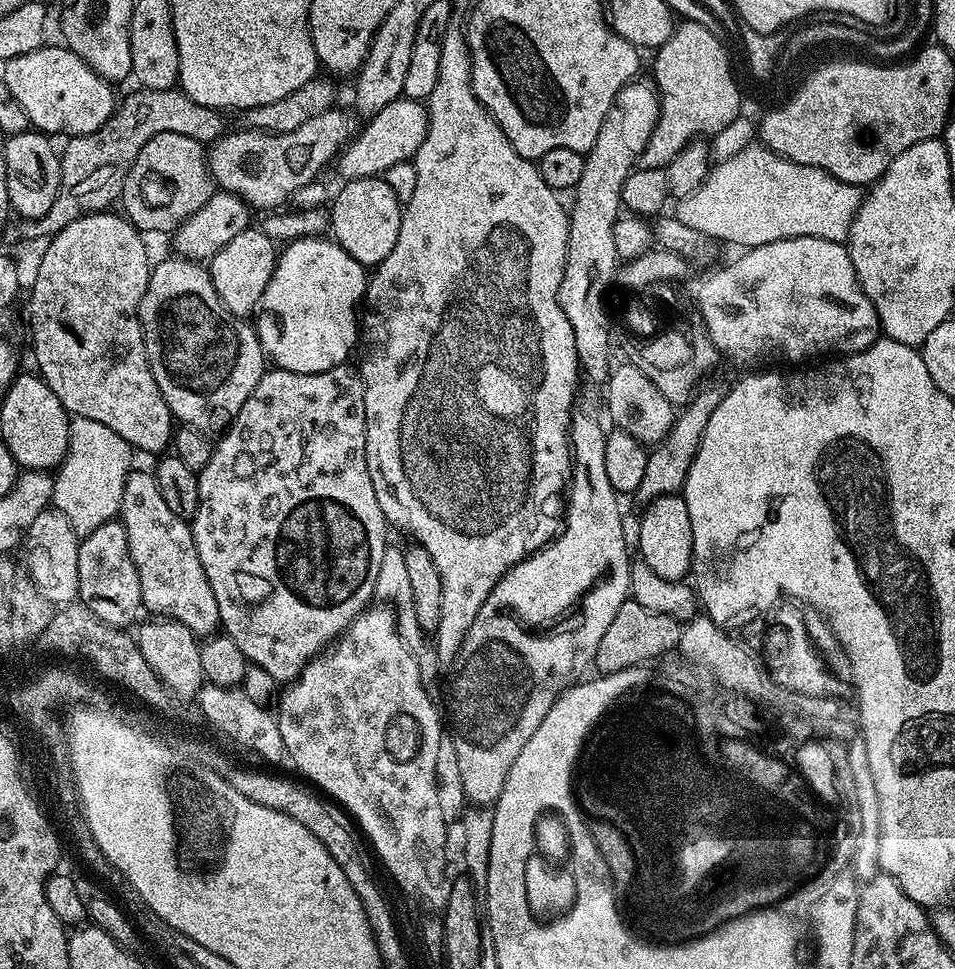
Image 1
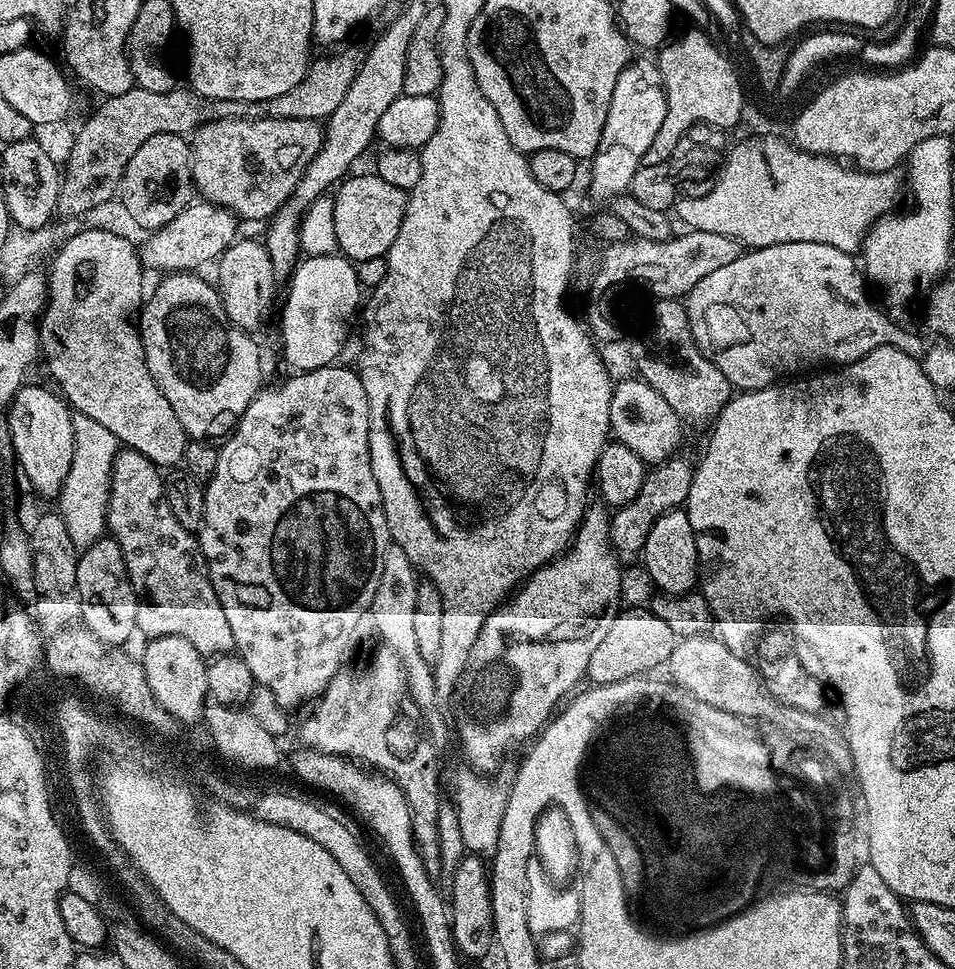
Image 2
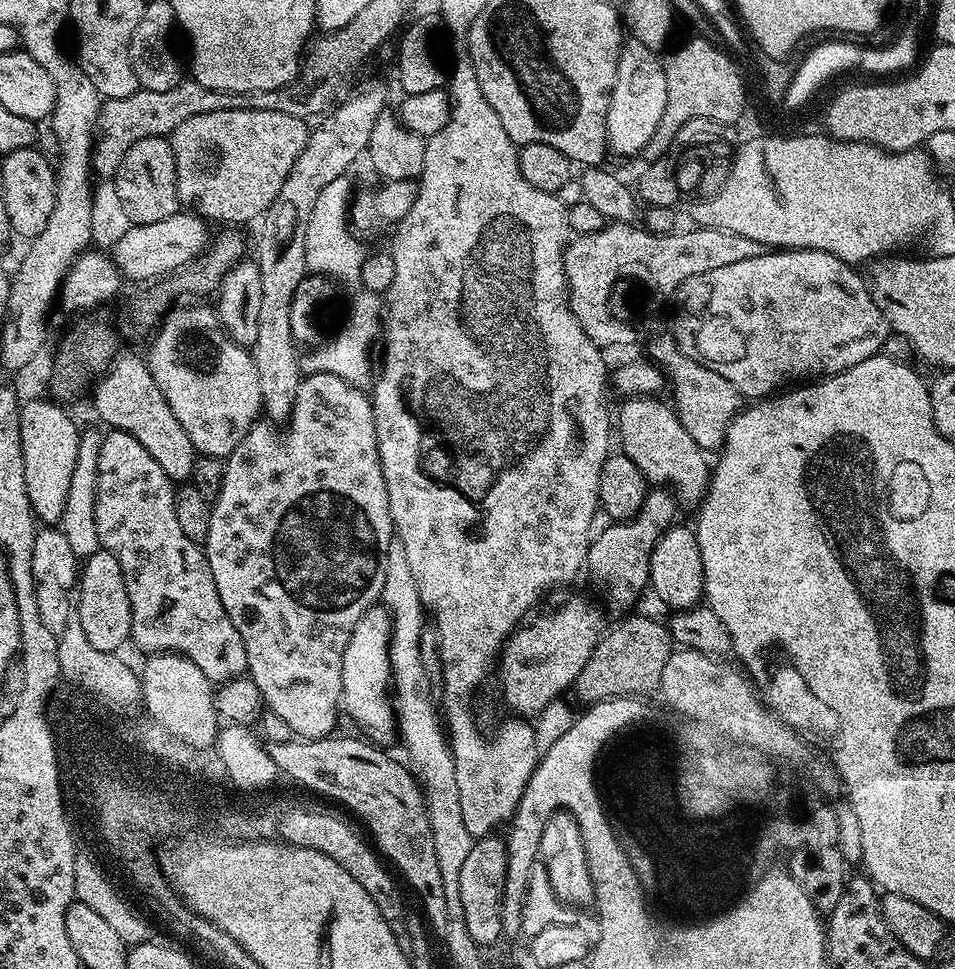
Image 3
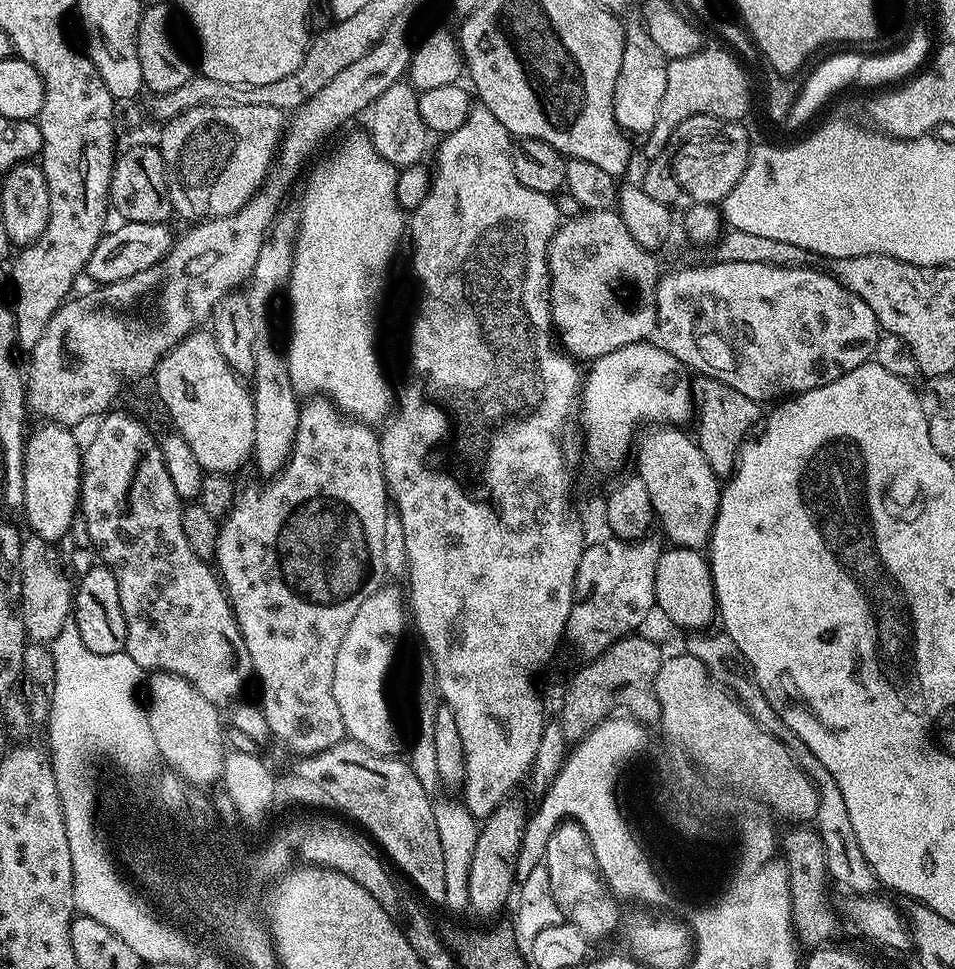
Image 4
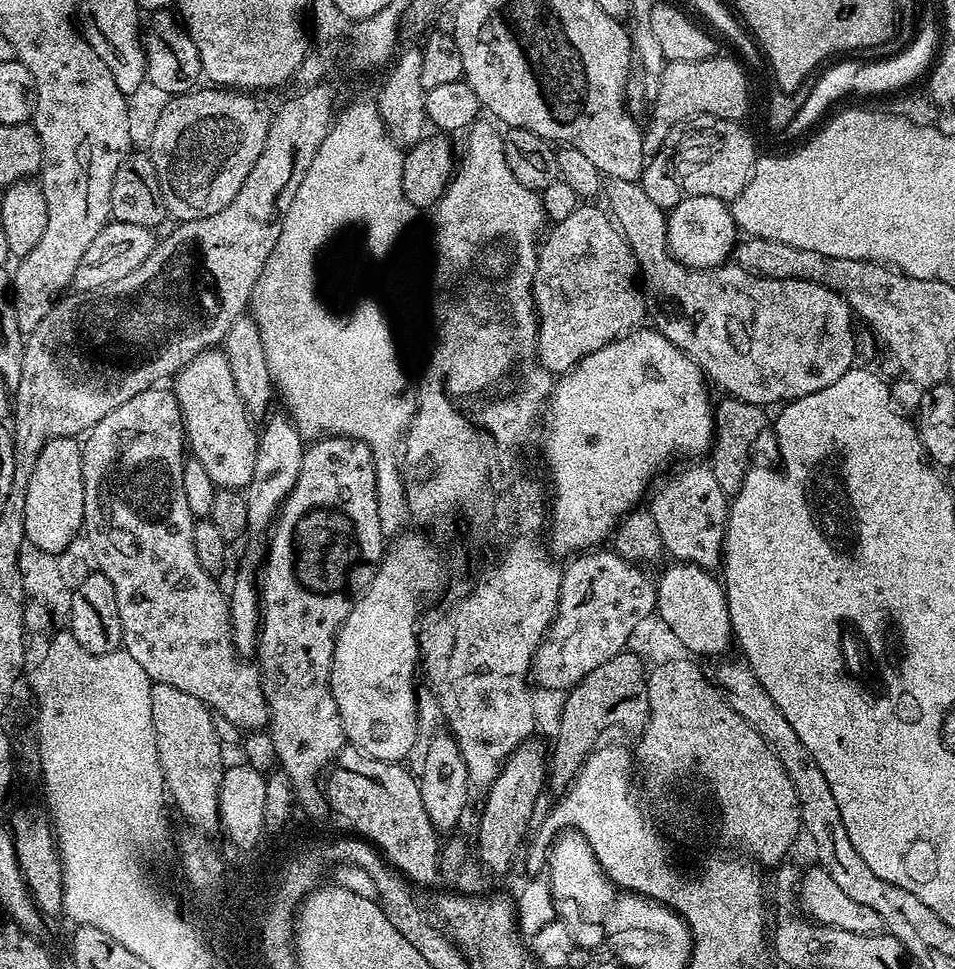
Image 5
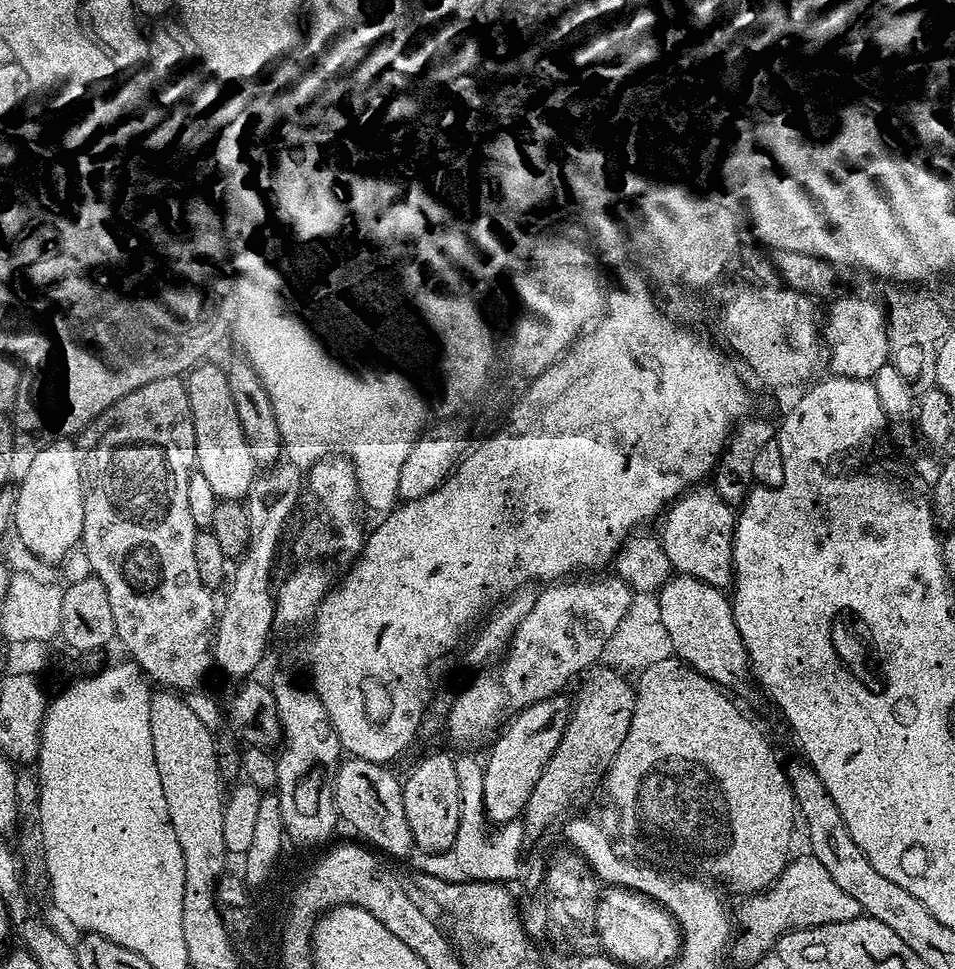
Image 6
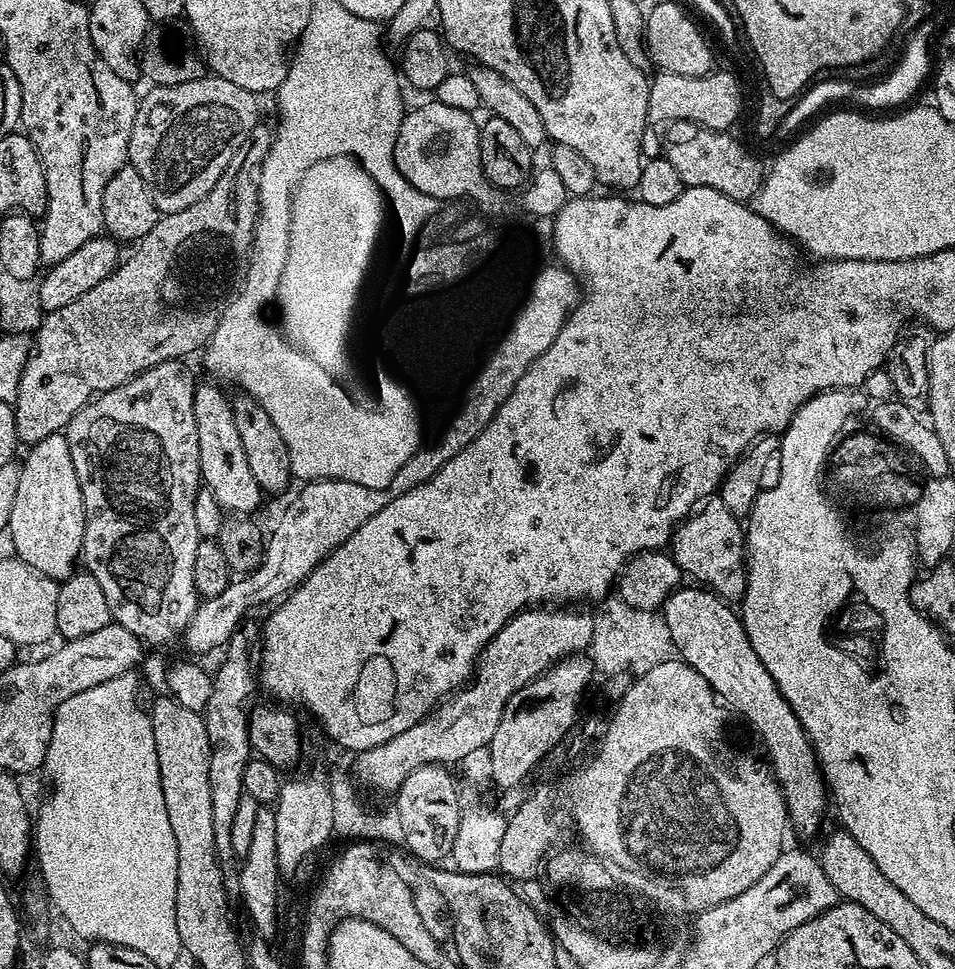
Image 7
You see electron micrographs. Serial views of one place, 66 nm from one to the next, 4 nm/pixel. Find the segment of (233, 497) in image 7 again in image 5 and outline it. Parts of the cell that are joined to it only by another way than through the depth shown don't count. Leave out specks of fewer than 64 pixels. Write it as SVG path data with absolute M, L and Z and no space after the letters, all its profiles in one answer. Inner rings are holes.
M223 351L199 352L174 377L174 391L180 411L184 413L184 433L191 455L202 462L206 474L217 488L247 489L254 474L258 428L234 386L230 362Z

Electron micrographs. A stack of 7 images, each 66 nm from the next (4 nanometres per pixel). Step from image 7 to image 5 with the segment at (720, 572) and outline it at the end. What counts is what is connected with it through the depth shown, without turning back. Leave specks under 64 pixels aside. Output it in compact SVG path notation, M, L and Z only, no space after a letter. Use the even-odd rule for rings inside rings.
M704 462L689 463L689 468L676 468L665 480L657 479L650 492L650 511L662 534L664 551L673 561L716 570L724 555L730 497L718 486L711 467L700 463Z

